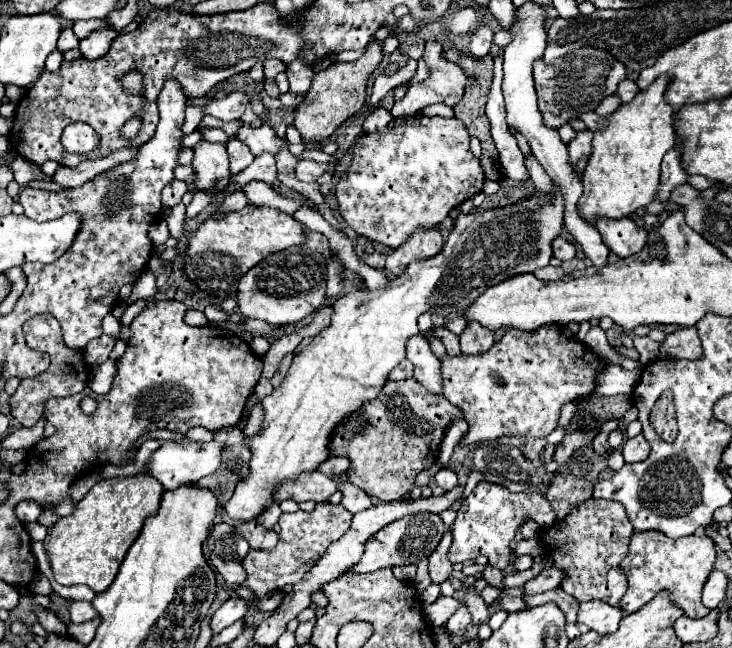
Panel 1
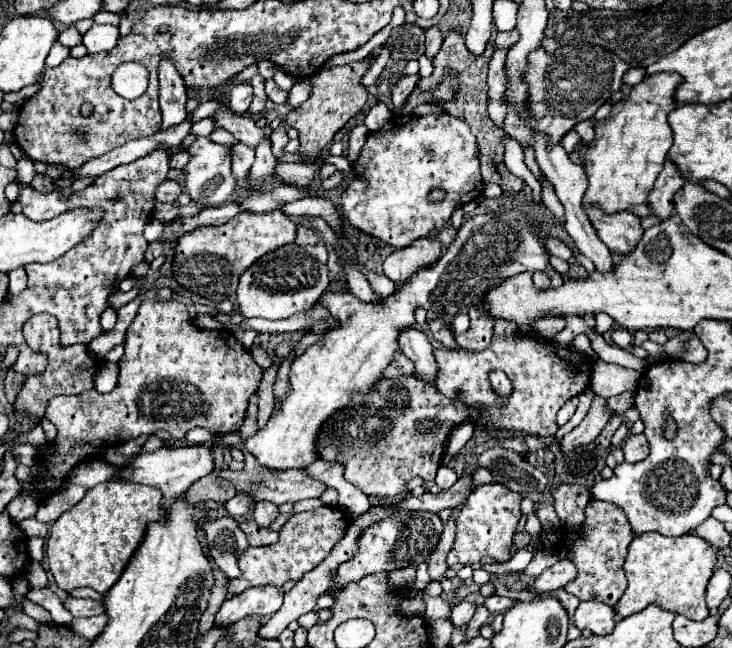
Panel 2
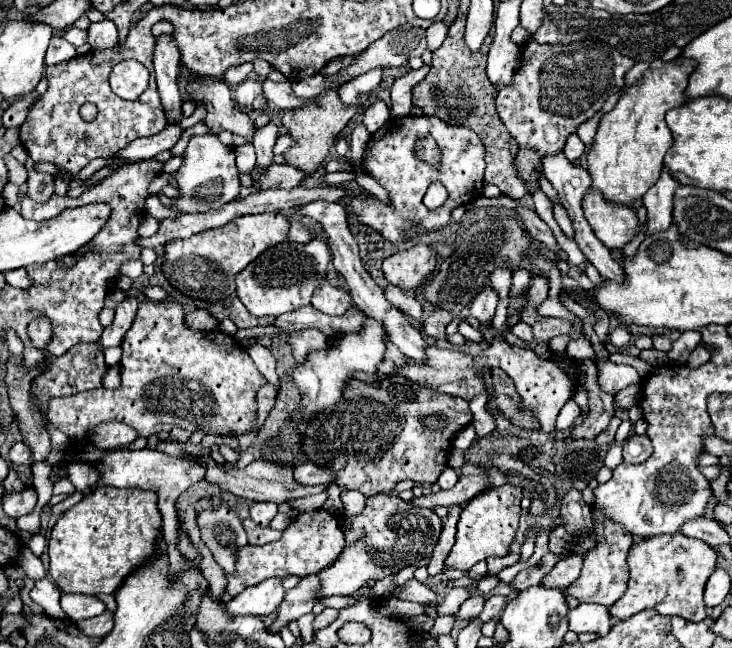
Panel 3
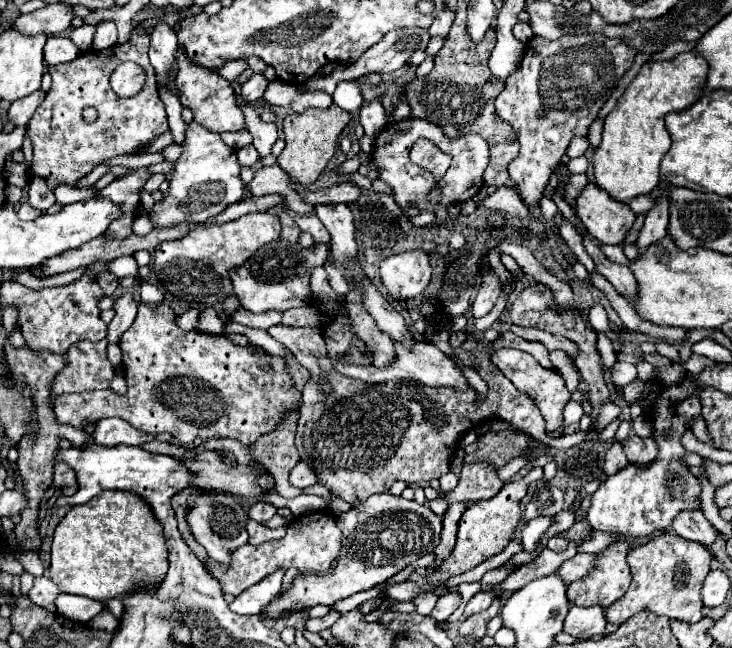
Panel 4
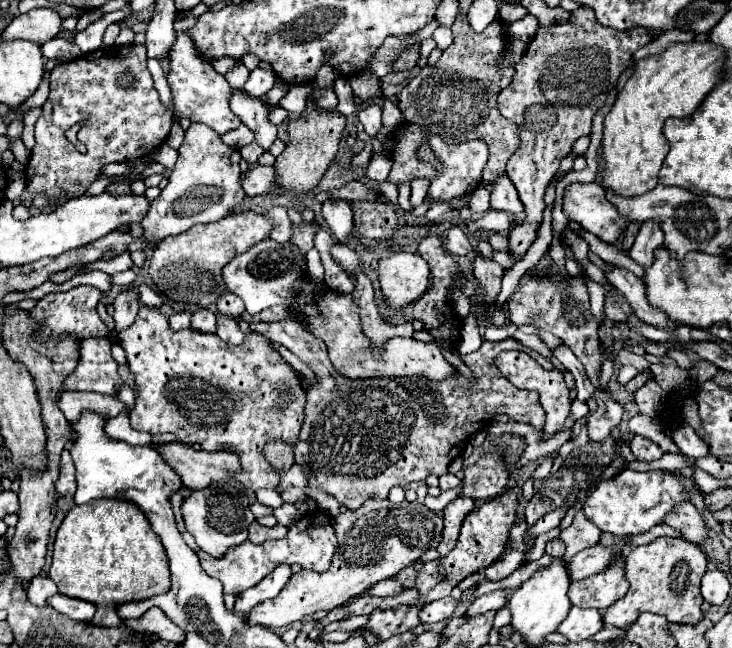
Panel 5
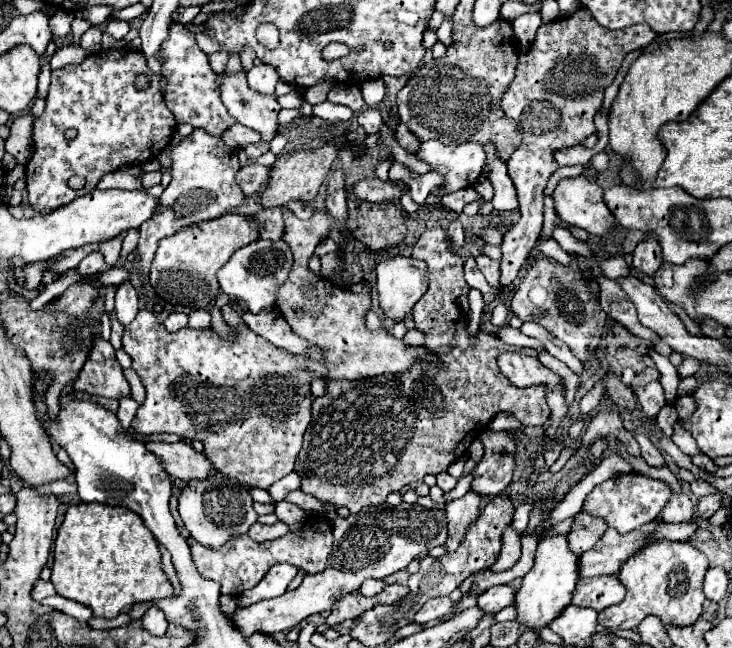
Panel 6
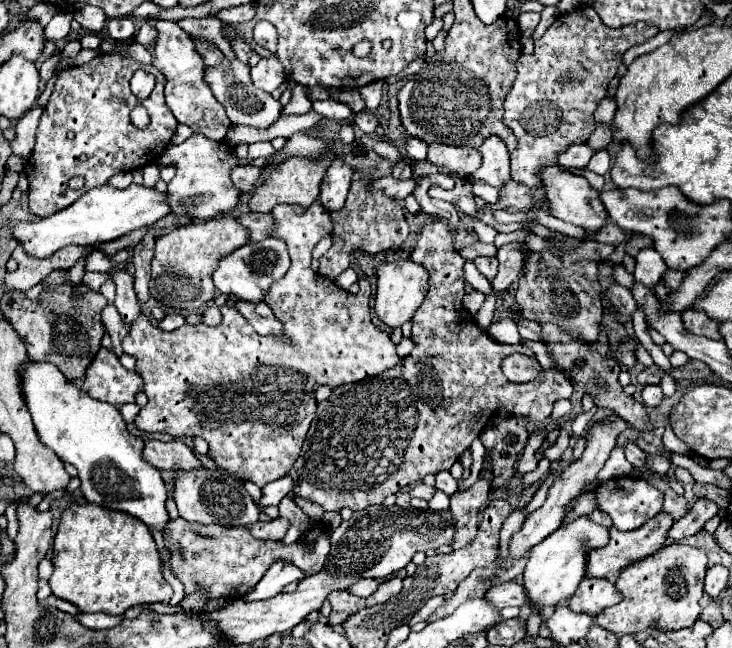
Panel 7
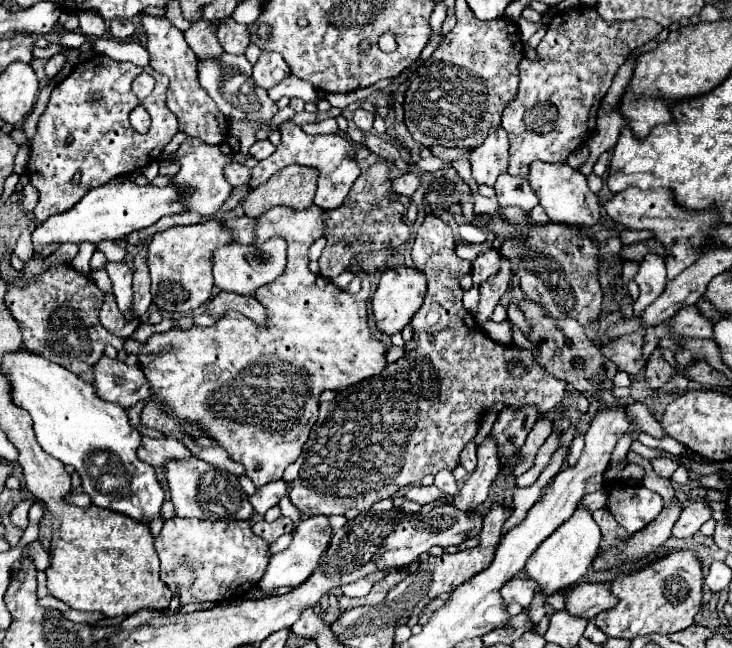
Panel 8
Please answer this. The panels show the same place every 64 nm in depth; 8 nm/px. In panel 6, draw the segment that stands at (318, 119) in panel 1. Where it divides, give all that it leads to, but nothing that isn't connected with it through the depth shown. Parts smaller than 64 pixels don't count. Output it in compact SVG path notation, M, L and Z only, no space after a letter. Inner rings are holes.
M328 142L324 148L320 150L302 150L302 152L288 152L288 154L282 154L274 168L270 170L270 178L268 178L268 184L266 184L266 190L260 192L260 206L262 208L274 208L274 206L284 206L292 200L302 200L302 202L308 202L308 200L314 200L326 174L330 172L330 166L336 158L336 148L332 142Z

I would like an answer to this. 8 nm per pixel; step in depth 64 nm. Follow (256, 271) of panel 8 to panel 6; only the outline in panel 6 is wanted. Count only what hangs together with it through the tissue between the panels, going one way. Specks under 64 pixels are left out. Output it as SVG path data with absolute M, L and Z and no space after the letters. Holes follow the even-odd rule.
M256 240L238 252L216 272L220 290L228 296L242 298L250 312L260 312L262 308L274 306L276 288L288 278L292 268L292 252L284 240Z

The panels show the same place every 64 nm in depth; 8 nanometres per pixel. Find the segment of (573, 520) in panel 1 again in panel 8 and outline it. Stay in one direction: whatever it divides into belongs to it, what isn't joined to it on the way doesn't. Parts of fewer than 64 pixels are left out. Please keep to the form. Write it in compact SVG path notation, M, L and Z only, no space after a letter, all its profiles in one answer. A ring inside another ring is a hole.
M578 584L568 592L566 610L572 616L592 620L598 612L610 610L618 604L606 584Z

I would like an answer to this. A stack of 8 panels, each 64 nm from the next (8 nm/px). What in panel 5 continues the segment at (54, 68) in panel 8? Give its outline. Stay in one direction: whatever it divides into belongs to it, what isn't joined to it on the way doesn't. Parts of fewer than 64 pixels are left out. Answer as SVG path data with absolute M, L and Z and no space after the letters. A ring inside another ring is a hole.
M46 70L44 76L42 76L42 82L40 82L40 88L34 92L34 96L32 96L30 100L26 100L24 106L18 108L18 110L20 110L20 112L16 112L18 116L24 116L30 108L34 108L34 106L42 106L42 104L46 102L46 98L48 98L48 76L50 76L50 72Z

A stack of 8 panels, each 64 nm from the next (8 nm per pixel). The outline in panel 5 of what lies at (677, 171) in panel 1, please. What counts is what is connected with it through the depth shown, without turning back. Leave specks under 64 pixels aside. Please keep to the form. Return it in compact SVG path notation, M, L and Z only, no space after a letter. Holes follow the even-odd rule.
M644 222L640 228L640 234L636 236L636 242L630 250L630 258L636 264L648 268L648 264L652 264L652 260L654 260L654 250L662 246L662 240L664 240L664 234L660 232L660 226L654 222L652 224Z

